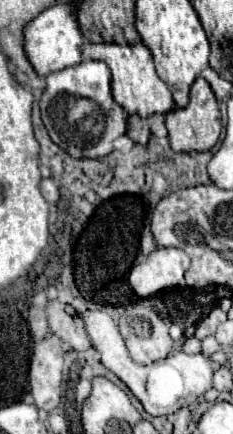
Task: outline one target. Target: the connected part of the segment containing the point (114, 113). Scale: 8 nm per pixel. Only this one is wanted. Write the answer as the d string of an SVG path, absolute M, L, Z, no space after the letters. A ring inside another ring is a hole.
M84 60L46 76L46 90L40 98L44 126L50 138L74 158L100 158L114 150L112 140L126 134L128 114L116 104L110 90L110 68L100 60Z

